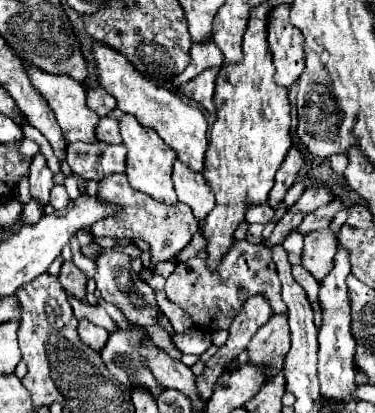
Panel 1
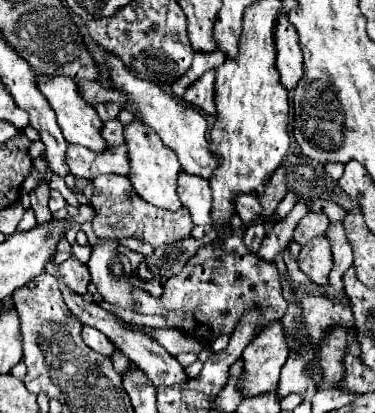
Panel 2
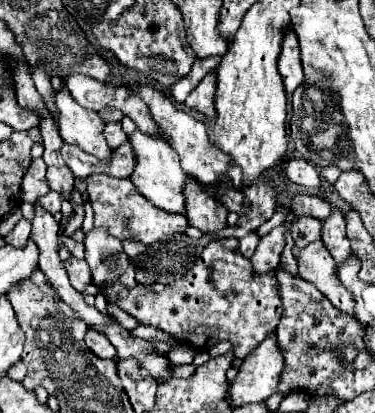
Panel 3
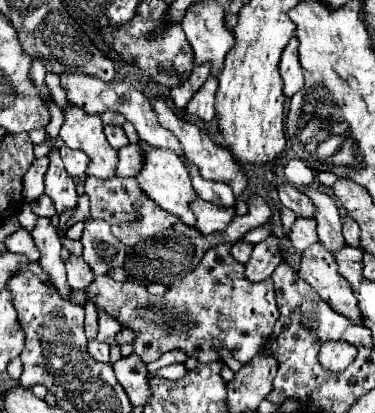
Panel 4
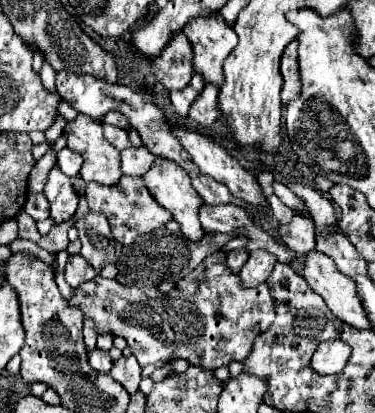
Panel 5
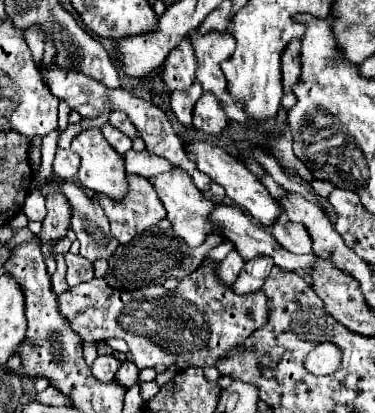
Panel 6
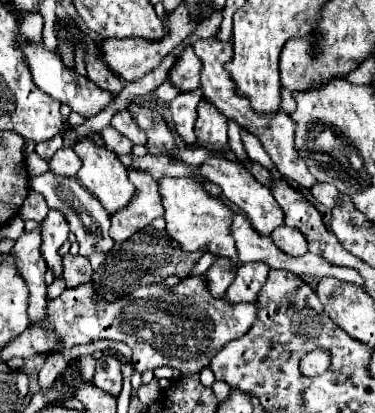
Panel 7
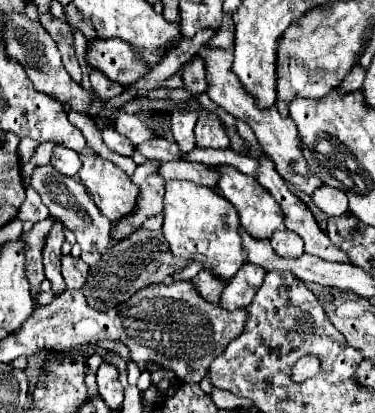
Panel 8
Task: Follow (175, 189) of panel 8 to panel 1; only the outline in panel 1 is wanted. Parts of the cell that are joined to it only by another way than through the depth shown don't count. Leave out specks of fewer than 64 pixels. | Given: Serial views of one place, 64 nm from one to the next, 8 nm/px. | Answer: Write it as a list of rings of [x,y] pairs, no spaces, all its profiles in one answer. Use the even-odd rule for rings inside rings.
[[[124,114],[120,120],[120,134],[122,134],[122,144],[128,148],[128,158],[126,158],[126,176],[128,182],[132,184],[132,188],[150,194],[156,200],[174,204],[176,202],[176,192],[172,186],[172,162],[176,158],[176,152],[172,152],[172,148],[168,148],[168,144],[164,144],[164,140],[160,140],[160,136],[156,132],[152,132],[150,128],[144,128],[132,114]]]

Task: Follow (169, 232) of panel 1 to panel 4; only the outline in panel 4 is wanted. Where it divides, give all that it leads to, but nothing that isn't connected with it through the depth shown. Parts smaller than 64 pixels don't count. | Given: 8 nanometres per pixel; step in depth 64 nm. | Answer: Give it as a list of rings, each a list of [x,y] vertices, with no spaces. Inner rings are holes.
[[[86,178],[86,194],[90,198],[90,212],[94,220],[106,220],[112,228],[112,234],[128,246],[136,246],[138,242],[150,240],[152,236],[156,236],[158,232],[164,232],[168,228],[172,228],[178,218],[174,214],[164,212],[160,206],[156,206],[136,184],[134,178],[112,178],[112,180],[100,180],[100,178]],[[136,202],[144,202],[144,210],[142,206],[138,206]]]

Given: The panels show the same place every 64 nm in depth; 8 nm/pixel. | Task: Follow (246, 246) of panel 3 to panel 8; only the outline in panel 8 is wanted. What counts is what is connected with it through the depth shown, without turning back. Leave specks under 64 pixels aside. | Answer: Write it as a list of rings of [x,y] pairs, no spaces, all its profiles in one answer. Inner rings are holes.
[[[198,272],[192,282],[196,284],[198,292],[202,298],[206,298],[208,302],[220,302],[220,294],[226,288],[226,284],[220,284],[220,280],[216,280],[216,276],[212,276],[212,272]]]

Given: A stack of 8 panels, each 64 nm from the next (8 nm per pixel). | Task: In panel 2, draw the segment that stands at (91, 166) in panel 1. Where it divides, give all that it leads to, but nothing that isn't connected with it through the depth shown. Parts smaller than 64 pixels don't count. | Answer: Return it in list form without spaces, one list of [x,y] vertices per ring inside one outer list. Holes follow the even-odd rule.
[[[68,144],[66,152],[66,164],[70,172],[78,178],[94,180],[102,174],[122,174],[126,176],[130,172],[128,166],[128,152],[126,146],[108,146],[104,152],[92,152],[90,148]]]

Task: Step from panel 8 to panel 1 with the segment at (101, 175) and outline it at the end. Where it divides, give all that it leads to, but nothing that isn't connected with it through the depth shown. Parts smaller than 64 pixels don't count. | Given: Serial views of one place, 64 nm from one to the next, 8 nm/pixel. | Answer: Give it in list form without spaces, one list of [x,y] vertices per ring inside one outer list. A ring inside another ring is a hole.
[[[28,66],[26,68],[28,72],[28,78],[32,82],[32,86],[46,98],[48,106],[52,108],[60,128],[62,128],[62,134],[64,134],[64,140],[66,142],[96,142],[96,136],[94,136],[94,128],[100,120],[100,116],[96,116],[96,112],[92,112],[88,106],[86,106],[86,90],[84,86],[78,82],[78,80],[72,80],[70,76],[64,76],[64,74],[50,74],[50,72],[40,72],[40,68],[32,68]]]

